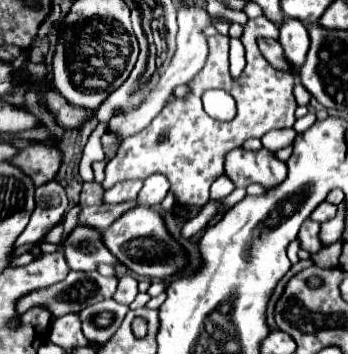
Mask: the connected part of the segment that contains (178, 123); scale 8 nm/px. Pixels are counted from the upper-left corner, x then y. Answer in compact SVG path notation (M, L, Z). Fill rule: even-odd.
M264 16L260 18L254 18L254 20L248 20L246 24L246 68L242 72L242 76L238 78L232 78L230 76L230 70L228 70L228 42L230 42L230 36L222 36L222 34L214 34L208 38L208 48L210 48L210 54L208 54L208 60L204 64L204 68L196 74L196 78L192 78L186 88L188 88L188 94L184 98L174 98L154 120L152 124L142 130L140 134L124 140L116 152L116 156L106 164L106 178L102 182L104 190L108 190L110 186L114 186L116 182L122 182L122 180L146 180L148 176L152 174L162 174L168 178L170 182L170 192L174 194L176 198L176 208L190 208L190 206L204 206L208 202L208 188L210 184L224 174L224 158L230 150L234 148L240 148L244 144L244 140L248 138L262 138L266 132L270 130L276 130L276 128L292 128L296 118L294 118L294 110L298 108L296 100L294 100L294 94L292 94L292 88L294 88L294 82L296 82L296 76L290 74L290 72L280 72L276 70L272 64L268 64L268 60L260 54L258 50L258 44L256 44L256 38L258 36L270 36L270 38L278 38L278 28ZM208 88L222 88L224 92L228 92L234 100L236 100L236 106L238 106L238 112L234 116L234 120L230 122L218 122L214 118L210 118L204 108L202 108L202 94L208 90Z

